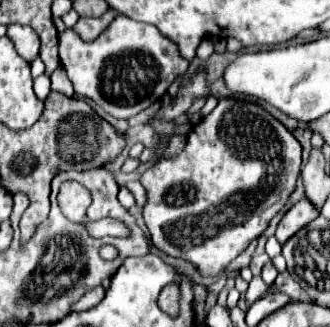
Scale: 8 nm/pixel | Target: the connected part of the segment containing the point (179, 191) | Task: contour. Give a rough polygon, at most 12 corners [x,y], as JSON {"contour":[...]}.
{"contour":[[222,99],[140,177],[152,245],[220,275],[288,201],[300,143]]}

